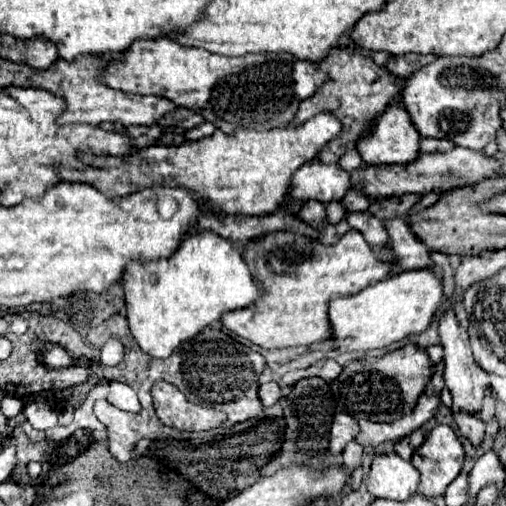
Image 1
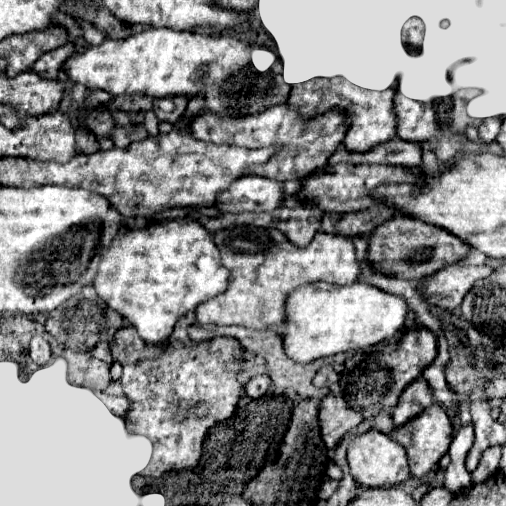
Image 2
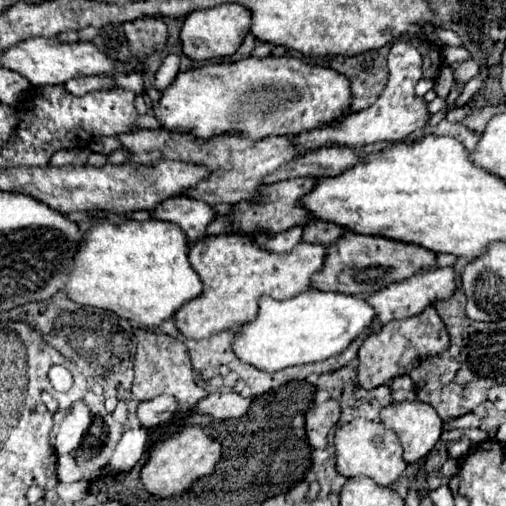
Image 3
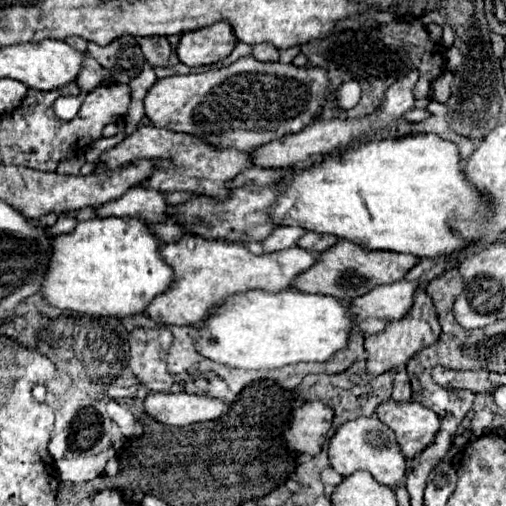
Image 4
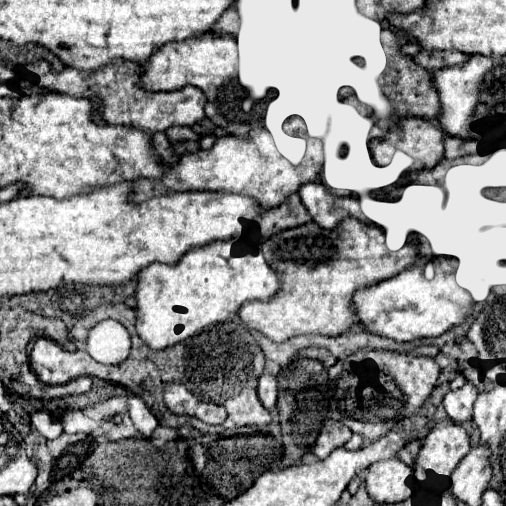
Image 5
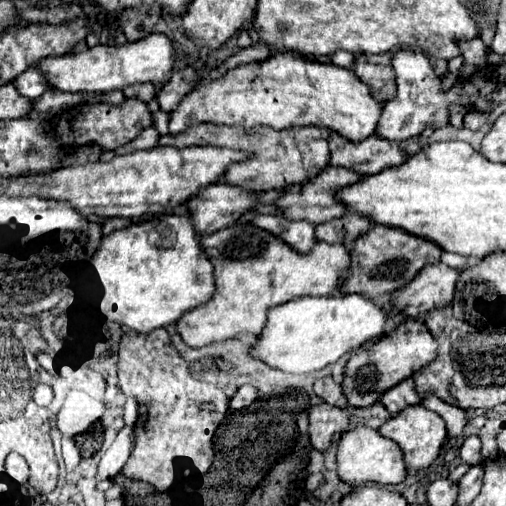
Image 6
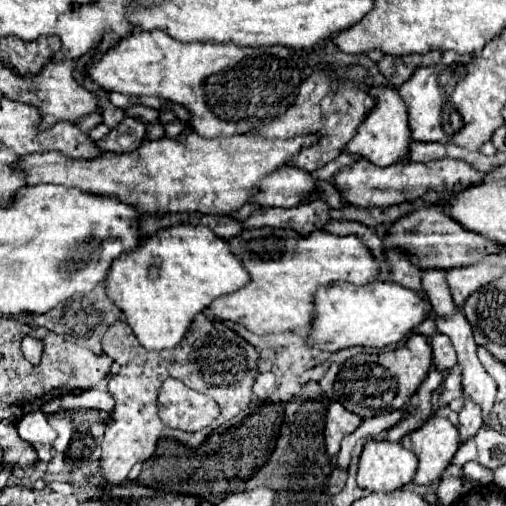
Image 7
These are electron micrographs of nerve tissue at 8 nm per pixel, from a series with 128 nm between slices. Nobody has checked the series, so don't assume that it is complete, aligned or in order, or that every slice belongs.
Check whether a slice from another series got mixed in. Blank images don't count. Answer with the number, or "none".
none

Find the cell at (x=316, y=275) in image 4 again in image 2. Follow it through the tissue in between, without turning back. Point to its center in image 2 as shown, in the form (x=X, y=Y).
(x=405, y=248)

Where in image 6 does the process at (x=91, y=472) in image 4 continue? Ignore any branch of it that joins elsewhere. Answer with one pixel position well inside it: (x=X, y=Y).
(x=71, y=455)

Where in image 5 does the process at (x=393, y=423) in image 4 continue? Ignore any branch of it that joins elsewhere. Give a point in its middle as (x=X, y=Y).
(x=447, y=444)

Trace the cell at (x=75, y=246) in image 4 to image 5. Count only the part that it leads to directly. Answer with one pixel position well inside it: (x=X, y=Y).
(x=207, y=286)

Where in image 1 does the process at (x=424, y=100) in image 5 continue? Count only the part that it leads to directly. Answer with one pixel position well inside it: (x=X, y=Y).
(x=357, y=90)

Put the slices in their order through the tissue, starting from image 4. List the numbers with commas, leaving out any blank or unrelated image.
4, 3, 6, 2, 7, 1, 5

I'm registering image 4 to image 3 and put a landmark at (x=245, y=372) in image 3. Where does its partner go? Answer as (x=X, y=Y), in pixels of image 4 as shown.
(x=239, y=369)

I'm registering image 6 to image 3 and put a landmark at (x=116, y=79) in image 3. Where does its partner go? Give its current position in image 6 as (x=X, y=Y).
(x=121, y=80)

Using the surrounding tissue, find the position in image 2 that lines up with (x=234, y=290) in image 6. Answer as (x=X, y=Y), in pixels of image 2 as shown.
(x=234, y=281)

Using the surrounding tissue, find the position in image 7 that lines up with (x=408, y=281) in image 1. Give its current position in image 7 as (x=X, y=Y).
(x=412, y=283)

